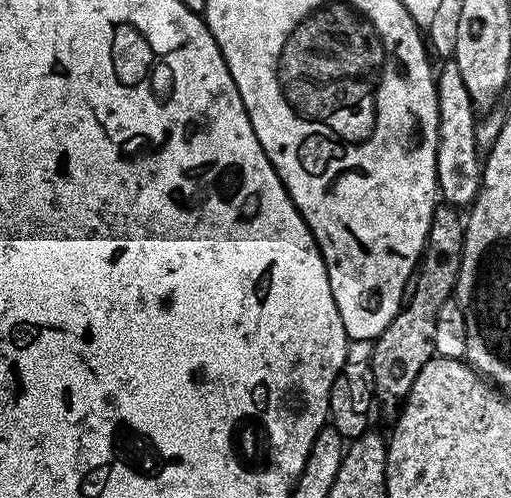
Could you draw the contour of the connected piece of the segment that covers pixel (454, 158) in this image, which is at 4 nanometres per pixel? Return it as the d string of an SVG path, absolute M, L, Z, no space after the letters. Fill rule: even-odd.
M447 59L443 64L445 65L441 70L439 67L437 75L440 109L440 139L436 161L436 175L440 185L438 194L447 205L468 208L480 195L480 185L484 175L482 147L476 139L478 110L472 105L472 97L469 96L469 90L462 81L462 74L458 71L455 59Z

